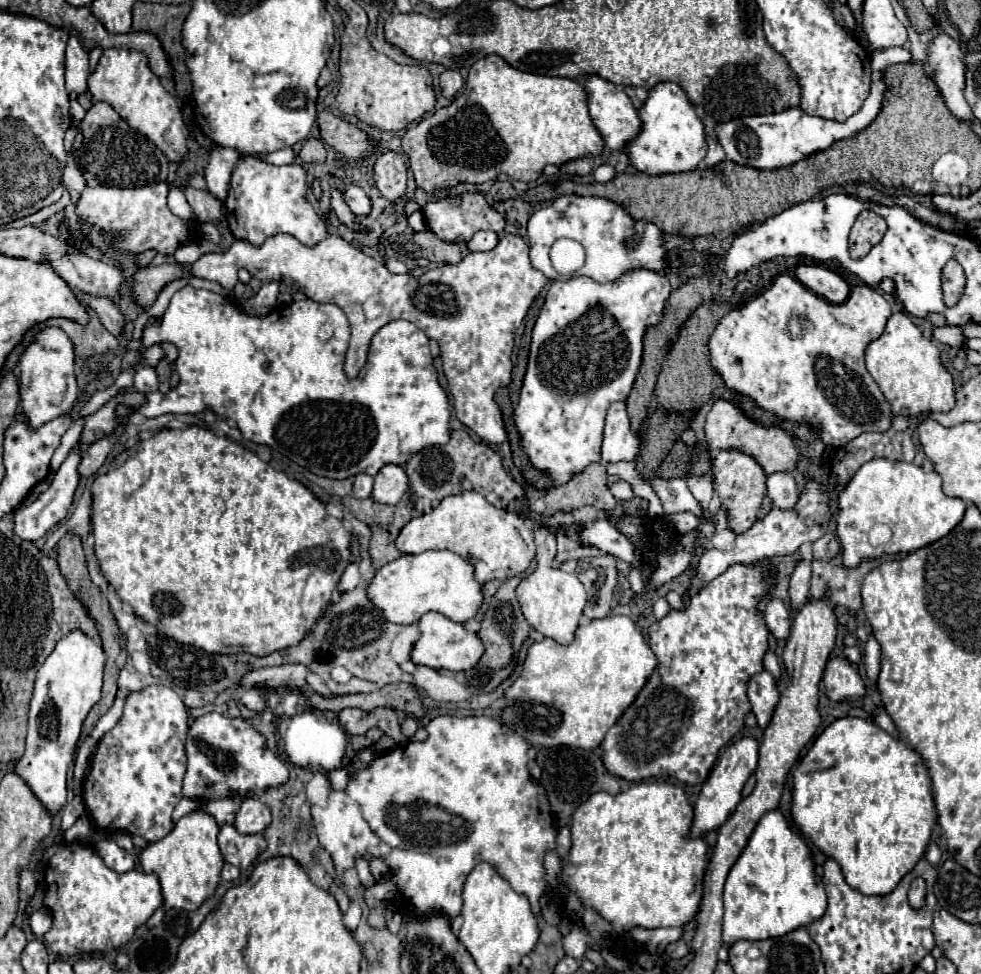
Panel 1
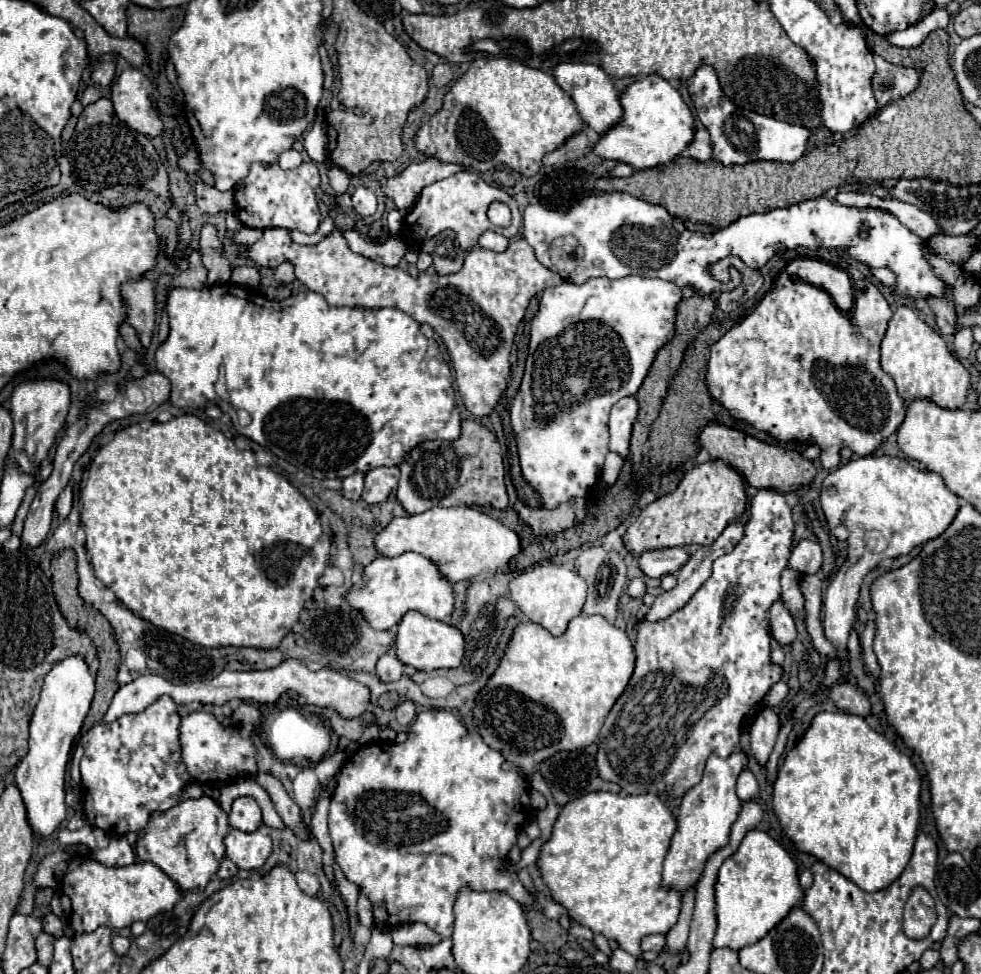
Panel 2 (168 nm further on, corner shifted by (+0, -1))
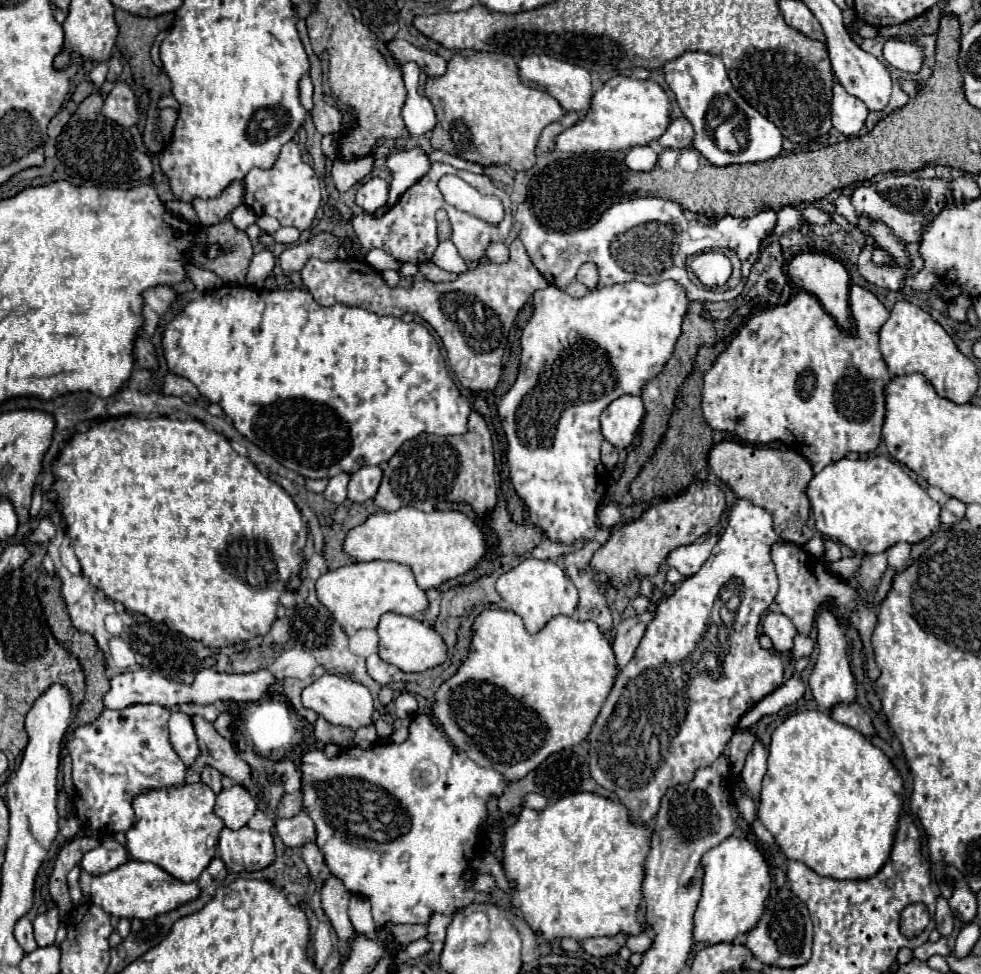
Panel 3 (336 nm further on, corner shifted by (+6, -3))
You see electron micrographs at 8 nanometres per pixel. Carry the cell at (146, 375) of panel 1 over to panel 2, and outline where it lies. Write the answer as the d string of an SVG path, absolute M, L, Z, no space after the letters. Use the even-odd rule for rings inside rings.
M149 278L139 282L125 282L121 294L129 306L127 320L139 334L139 340L149 348L153 330L155 330L155 284Z

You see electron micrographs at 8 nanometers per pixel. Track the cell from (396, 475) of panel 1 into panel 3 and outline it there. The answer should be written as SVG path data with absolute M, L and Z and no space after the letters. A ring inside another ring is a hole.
M363 466L355 474L351 474L349 482L349 500L365 502L375 496L383 478L383 470L379 466Z

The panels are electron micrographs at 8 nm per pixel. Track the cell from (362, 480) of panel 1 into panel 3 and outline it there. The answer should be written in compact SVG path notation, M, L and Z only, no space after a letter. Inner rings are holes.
M341 472L329 480L323 496L335 504L343 504L347 500L347 484L349 484L349 474Z

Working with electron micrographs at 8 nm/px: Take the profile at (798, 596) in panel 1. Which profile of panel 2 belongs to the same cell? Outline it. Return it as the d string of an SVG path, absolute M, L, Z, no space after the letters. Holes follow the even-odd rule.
M801 540L789 558L789 568L799 570L801 574L815 574L821 568L823 562L823 552L819 542L813 540Z

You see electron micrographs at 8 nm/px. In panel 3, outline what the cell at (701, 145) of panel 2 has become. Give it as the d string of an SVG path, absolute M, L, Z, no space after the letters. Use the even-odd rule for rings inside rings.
M679 118L679 120L671 120L667 132L657 140L663 148L673 148L673 150L683 150L683 148L691 148L691 140L693 140L695 132L689 124L687 118Z

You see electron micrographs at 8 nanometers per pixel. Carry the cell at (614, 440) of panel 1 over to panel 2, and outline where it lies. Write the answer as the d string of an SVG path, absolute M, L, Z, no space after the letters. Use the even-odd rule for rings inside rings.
M625 396L611 408L609 450L621 454L623 458L629 454L629 440L631 440L633 422L637 418L637 410L639 410L639 404L635 396Z

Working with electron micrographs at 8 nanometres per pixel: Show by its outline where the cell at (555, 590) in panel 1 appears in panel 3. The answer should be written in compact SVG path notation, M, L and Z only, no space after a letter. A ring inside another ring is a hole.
M527 558L517 568L505 572L497 580L497 592L511 606L511 610L523 618L525 628L531 634L545 628L545 624L553 616L559 616L559 614L571 616L575 612L577 600L579 600L577 588L571 584L571 580L567 578L567 574L563 572L561 566L557 566L555 562L549 562L549 560L543 562L543 560L533 560L533 558Z

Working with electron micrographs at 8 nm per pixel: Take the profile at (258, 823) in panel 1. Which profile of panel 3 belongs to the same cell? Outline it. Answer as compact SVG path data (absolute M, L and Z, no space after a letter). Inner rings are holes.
M233 786L229 790L223 788L221 794L217 796L215 814L225 822L227 828L239 830L239 828L247 826L255 808L257 808L257 802L245 788Z

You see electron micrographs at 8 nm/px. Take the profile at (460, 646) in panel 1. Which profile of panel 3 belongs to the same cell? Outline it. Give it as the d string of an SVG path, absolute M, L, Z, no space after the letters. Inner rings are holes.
M387 612L381 616L381 622L377 626L379 632L379 656L403 672L423 672L429 668L435 668L447 660L447 644L435 628L427 626L421 620L415 620L411 616L401 616L395 612Z

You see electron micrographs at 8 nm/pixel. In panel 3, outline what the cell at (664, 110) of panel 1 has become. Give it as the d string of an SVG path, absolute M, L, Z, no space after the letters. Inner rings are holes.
M613 76L593 94L587 116L557 136L555 150L577 154L631 150L635 146L647 146L653 140L659 140L659 136L667 132L667 124L671 124L671 100L657 82Z

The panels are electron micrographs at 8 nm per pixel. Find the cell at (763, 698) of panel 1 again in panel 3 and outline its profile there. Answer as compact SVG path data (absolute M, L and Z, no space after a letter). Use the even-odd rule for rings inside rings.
M757 740L753 744L753 750L747 754L747 762L745 762L745 768L741 772L743 784L745 784L745 788L753 800L759 798L761 780L765 776L765 770L767 770L767 750L765 750L763 742Z

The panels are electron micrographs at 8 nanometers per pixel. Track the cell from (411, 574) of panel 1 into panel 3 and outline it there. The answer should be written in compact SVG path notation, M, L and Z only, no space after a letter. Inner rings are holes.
M355 562L323 574L317 580L317 598L333 614L333 618L345 628L349 636L361 628L377 628L379 618L385 612L397 612L403 616L423 616L429 608L425 590L415 584L415 574L407 564L395 562Z

